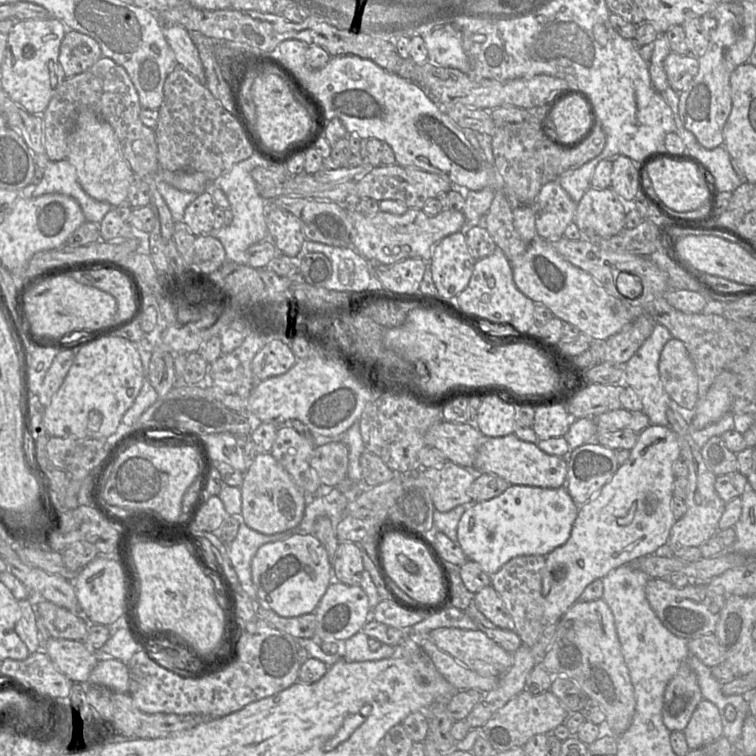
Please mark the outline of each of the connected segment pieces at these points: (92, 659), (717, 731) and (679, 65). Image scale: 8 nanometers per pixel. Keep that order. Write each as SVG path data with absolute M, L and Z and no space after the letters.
M50 637L45 652L54 665L73 683L87 684L90 673L99 660L98 654L83 641Z
M701 699L683 733L690 750L699 749L721 738L723 725L717 706Z
M670 52L664 60L664 70L670 86L682 92L698 73L698 58Z

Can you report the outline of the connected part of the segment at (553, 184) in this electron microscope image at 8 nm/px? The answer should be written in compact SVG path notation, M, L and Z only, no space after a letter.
M557 180L546 181L531 205L538 238L556 242L563 237L566 227L574 220L577 204Z

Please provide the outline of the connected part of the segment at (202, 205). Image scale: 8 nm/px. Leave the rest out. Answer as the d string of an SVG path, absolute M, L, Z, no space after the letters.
M204 191L185 210L183 222L195 236L213 231L215 202L210 191Z

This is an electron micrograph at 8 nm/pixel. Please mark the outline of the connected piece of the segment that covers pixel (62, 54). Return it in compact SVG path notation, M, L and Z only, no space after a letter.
M68 30L59 52L59 64L65 79L85 72L102 57L99 44L90 36Z

